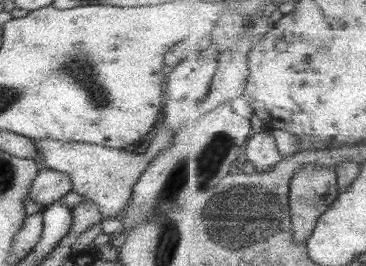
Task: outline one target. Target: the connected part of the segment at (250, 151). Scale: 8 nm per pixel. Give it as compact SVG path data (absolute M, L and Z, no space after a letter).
M269 130L253 133L244 147L243 161L253 163L257 171L270 171L282 160L283 155Z

